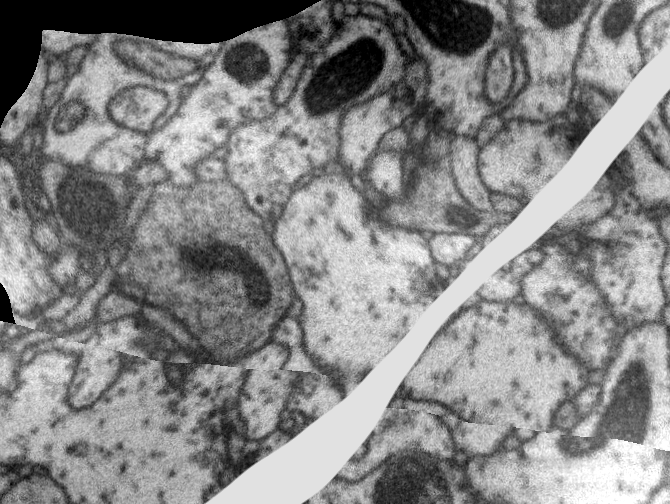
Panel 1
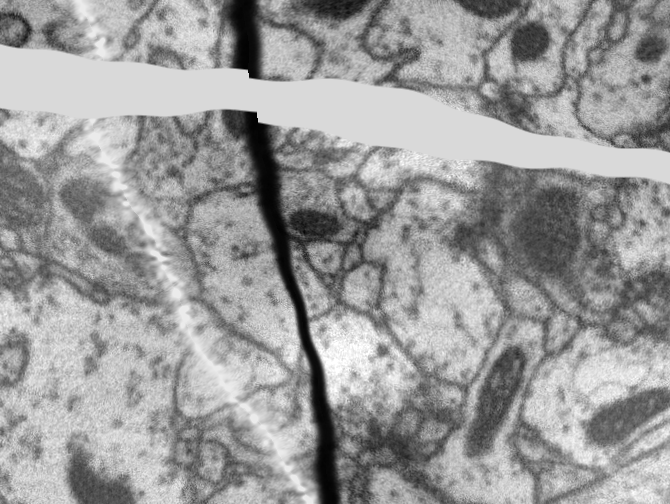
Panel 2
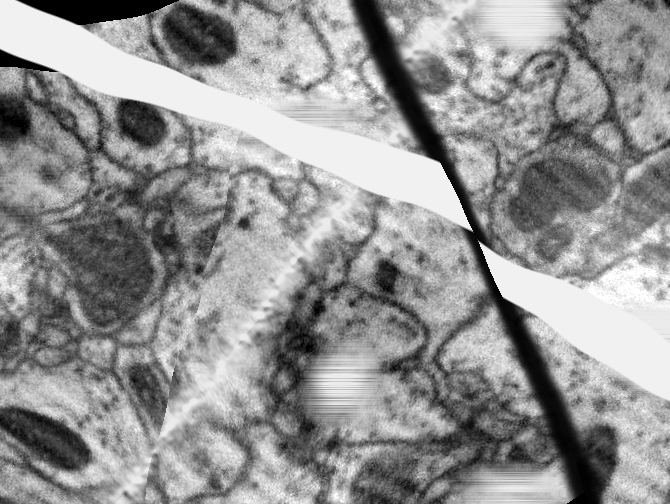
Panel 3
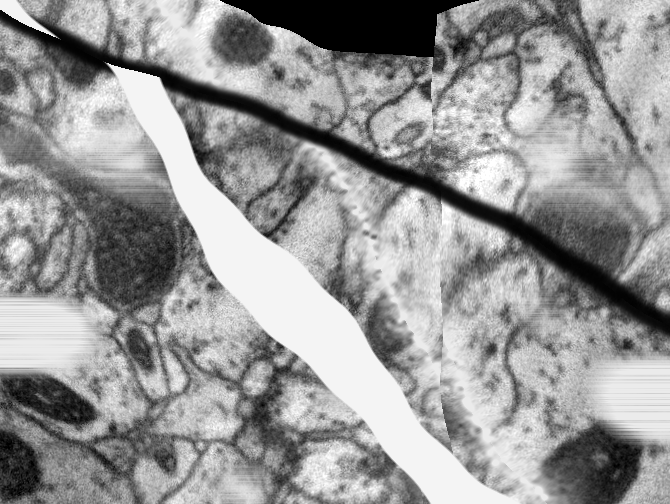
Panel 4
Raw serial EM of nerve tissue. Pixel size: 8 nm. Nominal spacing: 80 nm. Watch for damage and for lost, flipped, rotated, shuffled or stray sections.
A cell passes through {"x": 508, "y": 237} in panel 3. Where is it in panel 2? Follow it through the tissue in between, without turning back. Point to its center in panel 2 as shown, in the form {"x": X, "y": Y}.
{"x": 107, "y": 227}

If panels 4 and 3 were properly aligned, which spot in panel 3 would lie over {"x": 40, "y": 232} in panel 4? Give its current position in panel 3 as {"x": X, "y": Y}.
{"x": 10, "y": 283}

